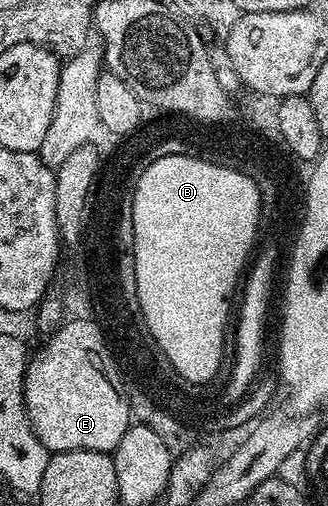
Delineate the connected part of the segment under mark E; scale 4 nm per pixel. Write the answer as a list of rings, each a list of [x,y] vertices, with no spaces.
[[[75,320],[53,331],[55,333],[38,350],[38,355],[26,363],[26,378],[22,381],[22,395],[26,401],[26,415],[38,439],[51,452],[69,450],[105,450],[112,452],[120,444],[124,432],[132,424],[130,405],[115,381],[116,363],[101,327],[88,320]]]

